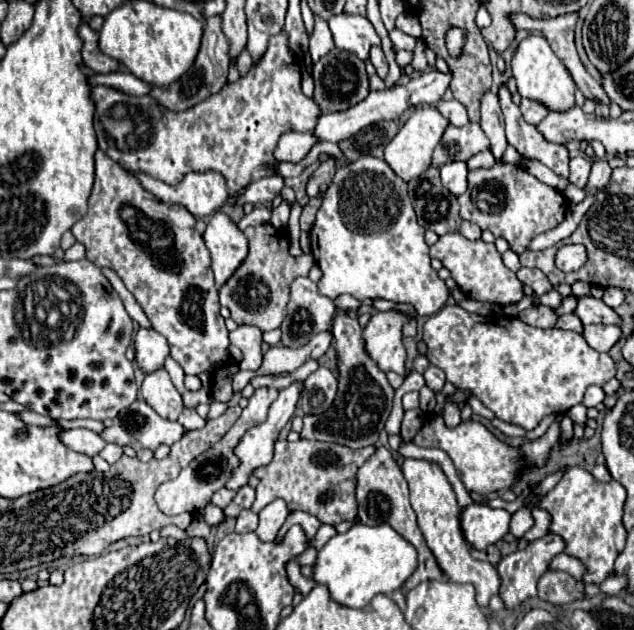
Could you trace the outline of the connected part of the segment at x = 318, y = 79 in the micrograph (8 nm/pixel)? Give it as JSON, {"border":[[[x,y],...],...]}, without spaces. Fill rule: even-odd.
{"border":[[[332,49],[326,57],[314,63],[312,77],[314,77],[314,101],[318,103],[322,113],[350,109],[368,95],[368,75],[364,69],[364,61],[354,57],[350,51]]]}

